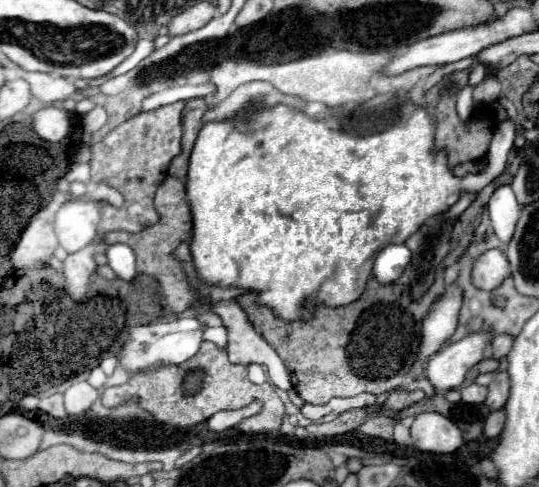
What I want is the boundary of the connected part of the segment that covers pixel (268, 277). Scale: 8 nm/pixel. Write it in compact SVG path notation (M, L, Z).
M400 99L394 105L378 105L372 109L362 109L354 107L352 111L328 117L328 119L312 119L304 111L292 109L284 103L276 107L260 107L254 105L246 109L244 117L232 117L224 121L210 121L206 123L196 139L196 145L190 155L190 167L188 167L188 177L186 177L186 195L188 203L192 207L192 219L194 219L194 231L192 231L192 255L196 269L200 277L208 283L224 285L224 287L244 287L252 289L258 295L258 303L268 305L274 309L274 313L286 321L294 321L300 317L308 317L310 309L314 305L348 305L360 297L360 293L366 287L366 281L372 275L372 263L376 259L376 253L384 249L384 245L390 243L404 243L418 227L438 215L448 211L458 199L462 191L482 191L490 181L494 181L506 167L506 157L512 149L514 133L516 133L516 123L512 119L504 119L490 141L490 151L492 161L488 163L488 171L478 173L478 175L466 175L466 177L456 177L448 169L448 159L446 151L438 149L434 151L434 121L432 121L432 111L420 103L414 103L412 99Z

